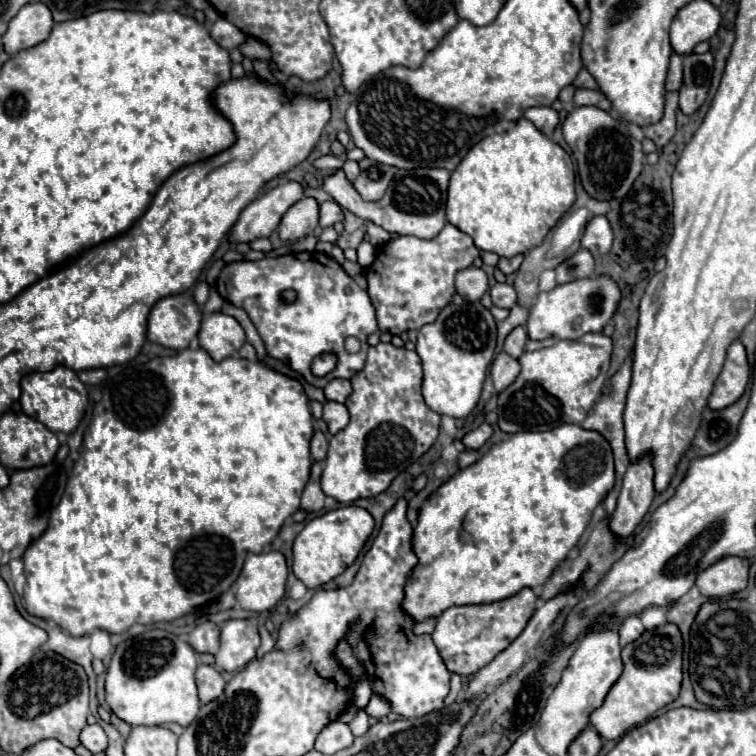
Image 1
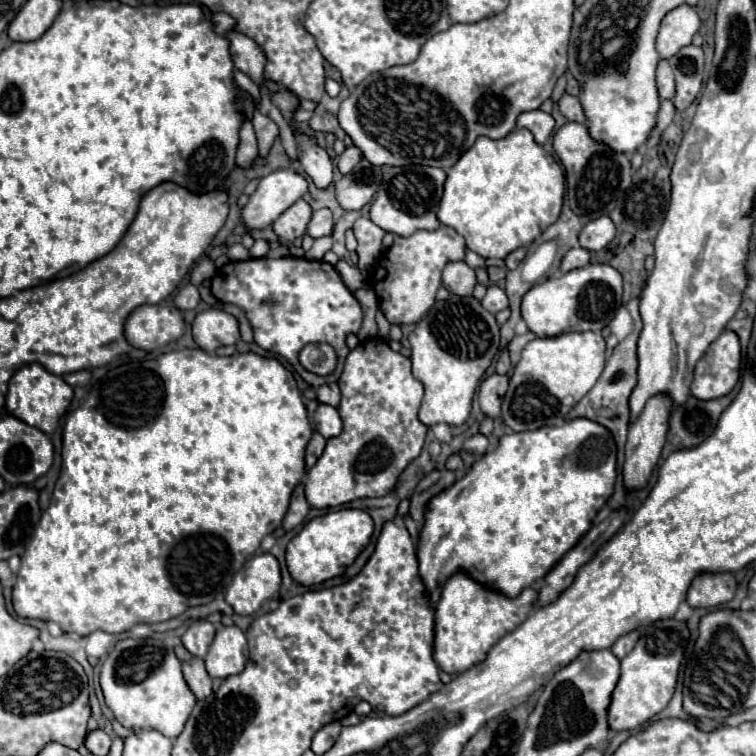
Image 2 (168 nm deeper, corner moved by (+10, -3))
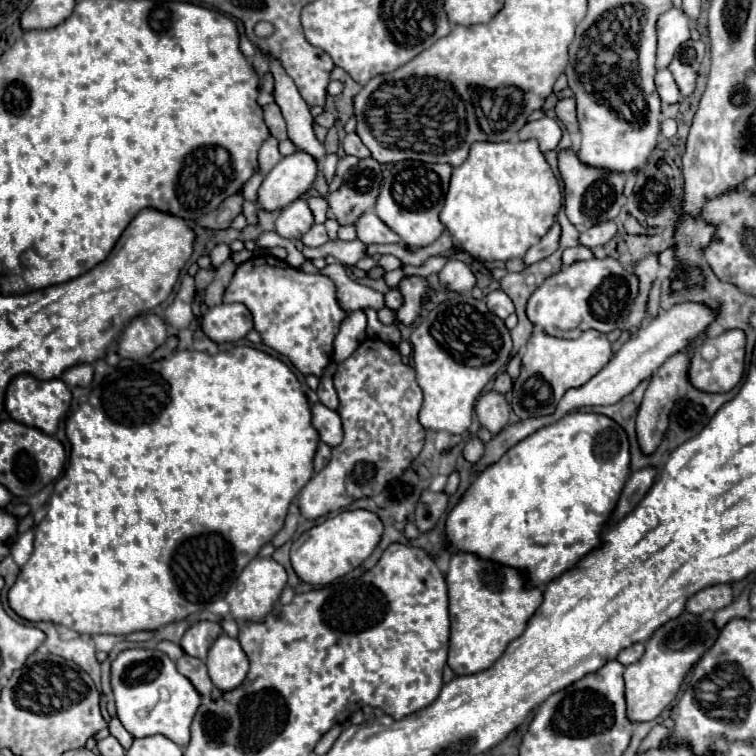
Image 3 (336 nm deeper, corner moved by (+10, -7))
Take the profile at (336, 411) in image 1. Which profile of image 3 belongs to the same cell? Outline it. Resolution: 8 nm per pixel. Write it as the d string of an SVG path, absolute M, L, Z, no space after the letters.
M315 403L311 411L313 411L313 425L319 431L321 441L327 443L329 447L337 447L343 441L343 427L339 413L325 407L323 403Z

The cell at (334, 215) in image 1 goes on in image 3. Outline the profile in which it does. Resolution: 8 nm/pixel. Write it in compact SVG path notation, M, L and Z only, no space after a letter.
M313 225L305 235L303 235L303 245L305 247L321 247L329 241L327 233L325 233L325 225Z

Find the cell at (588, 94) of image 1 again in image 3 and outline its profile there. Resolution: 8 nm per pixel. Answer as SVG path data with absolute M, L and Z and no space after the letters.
M561 99L555 107L559 121L567 127L569 133L577 133L579 131L579 123L577 123L577 115L575 115L575 99Z

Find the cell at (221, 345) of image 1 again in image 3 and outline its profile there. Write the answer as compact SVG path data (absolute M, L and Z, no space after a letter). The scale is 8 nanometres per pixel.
M221 303L203 315L201 327L215 343L235 343L253 329L253 317L243 303Z

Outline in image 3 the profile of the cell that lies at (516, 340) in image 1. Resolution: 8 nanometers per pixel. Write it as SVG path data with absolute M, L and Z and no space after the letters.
M507 373L497 375L497 379L495 379L495 383L493 383L493 389L495 389L497 393L507 395L507 393L511 391L511 387L513 387L513 379L511 379Z

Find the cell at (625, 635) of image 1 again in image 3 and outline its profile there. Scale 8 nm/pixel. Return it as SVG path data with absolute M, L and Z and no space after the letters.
M635 643L635 645L627 647L627 649L623 649L623 651L619 653L617 661L623 663L623 665L631 665L631 663L639 661L639 659L643 657L643 653L645 653L645 643Z

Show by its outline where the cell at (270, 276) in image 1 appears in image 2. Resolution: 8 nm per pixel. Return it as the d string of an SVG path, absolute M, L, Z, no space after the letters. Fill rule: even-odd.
M261 257L229 261L213 275L211 293L223 303L235 303L241 307L253 327L255 343L265 351L285 357L313 389L339 379L345 357L351 351L345 339L351 333L357 335L363 321L361 305L341 281L335 267L325 261L305 257ZM307 343L329 343L335 349L337 367L331 375L321 377L315 373L305 373L305 369L299 365L299 351Z

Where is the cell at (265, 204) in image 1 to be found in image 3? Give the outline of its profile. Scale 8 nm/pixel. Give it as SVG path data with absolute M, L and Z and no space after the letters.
M305 151L283 157L259 187L259 205L267 211L287 207L313 185L319 171L317 159Z

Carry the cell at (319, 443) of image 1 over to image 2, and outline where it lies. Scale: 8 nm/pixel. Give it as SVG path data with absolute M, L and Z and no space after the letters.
M315 431L313 437L311 437L311 441L309 441L309 445L307 445L307 451L305 451L305 465L307 465L307 469L311 469L311 467L315 465L315 461L317 461L317 457L321 455L325 443L327 443L327 441Z

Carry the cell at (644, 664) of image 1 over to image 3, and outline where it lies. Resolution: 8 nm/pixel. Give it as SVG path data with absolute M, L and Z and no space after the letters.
M687 611L681 617L659 627L647 641L645 655L637 663L625 667L625 687L627 687L625 697L627 697L629 719L633 721L657 719L661 711L669 707L675 695L679 693L685 675L705 655L705 651L713 647L717 635L719 629L715 627L713 621L707 619L701 621L699 615L691 615Z

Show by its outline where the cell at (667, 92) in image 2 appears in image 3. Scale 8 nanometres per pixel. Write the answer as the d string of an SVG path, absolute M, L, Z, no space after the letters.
M659 69L657 71L655 85L657 85L657 93L659 93L663 103L679 103L681 91L679 91L679 87L677 87L669 69Z

